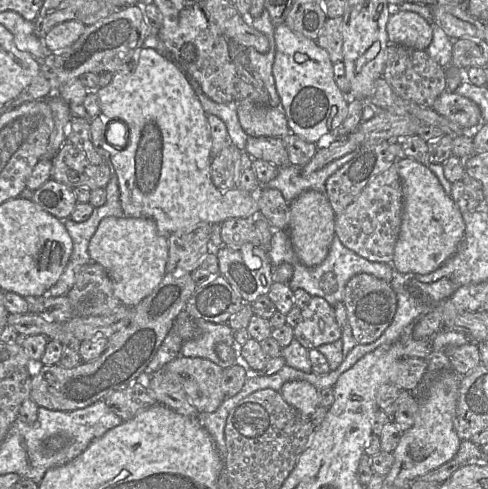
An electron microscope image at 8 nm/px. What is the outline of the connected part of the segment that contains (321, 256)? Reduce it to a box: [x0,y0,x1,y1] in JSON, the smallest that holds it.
[288,190,336,267]

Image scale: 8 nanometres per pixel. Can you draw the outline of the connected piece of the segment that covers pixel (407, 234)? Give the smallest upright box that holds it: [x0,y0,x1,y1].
[392,156,465,275]

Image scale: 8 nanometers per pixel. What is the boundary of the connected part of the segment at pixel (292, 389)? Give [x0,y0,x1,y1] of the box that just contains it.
[280,380,320,415]

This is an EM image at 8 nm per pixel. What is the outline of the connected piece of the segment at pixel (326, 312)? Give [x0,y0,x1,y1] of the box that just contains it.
[293,296,342,350]

